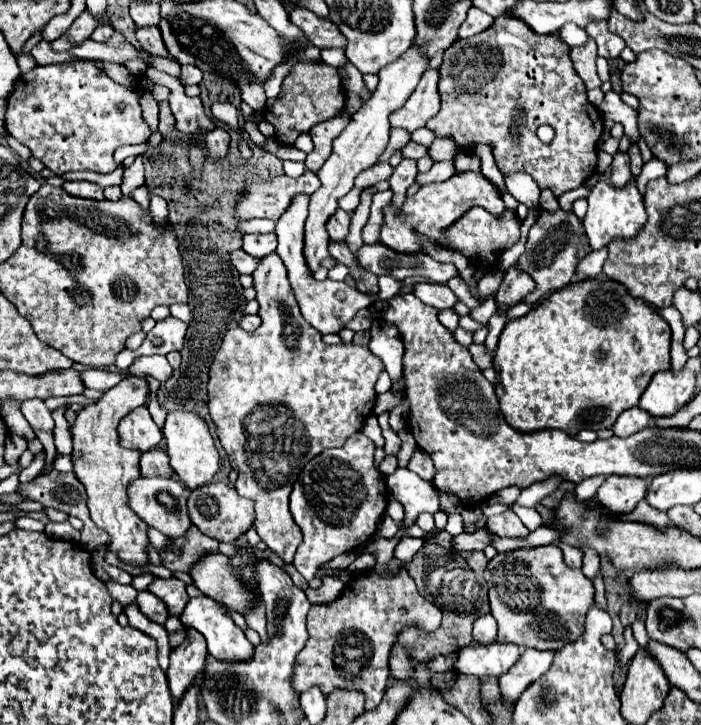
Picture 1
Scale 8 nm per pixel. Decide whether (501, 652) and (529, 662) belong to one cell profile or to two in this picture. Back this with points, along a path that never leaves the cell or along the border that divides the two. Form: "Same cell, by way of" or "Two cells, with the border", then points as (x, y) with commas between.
Two cells, with the border (499, 678), (501, 677), (501, 674), (508, 673), (508, 671), (514, 665), (516, 665), (517, 660), (520, 660), (523, 648)

